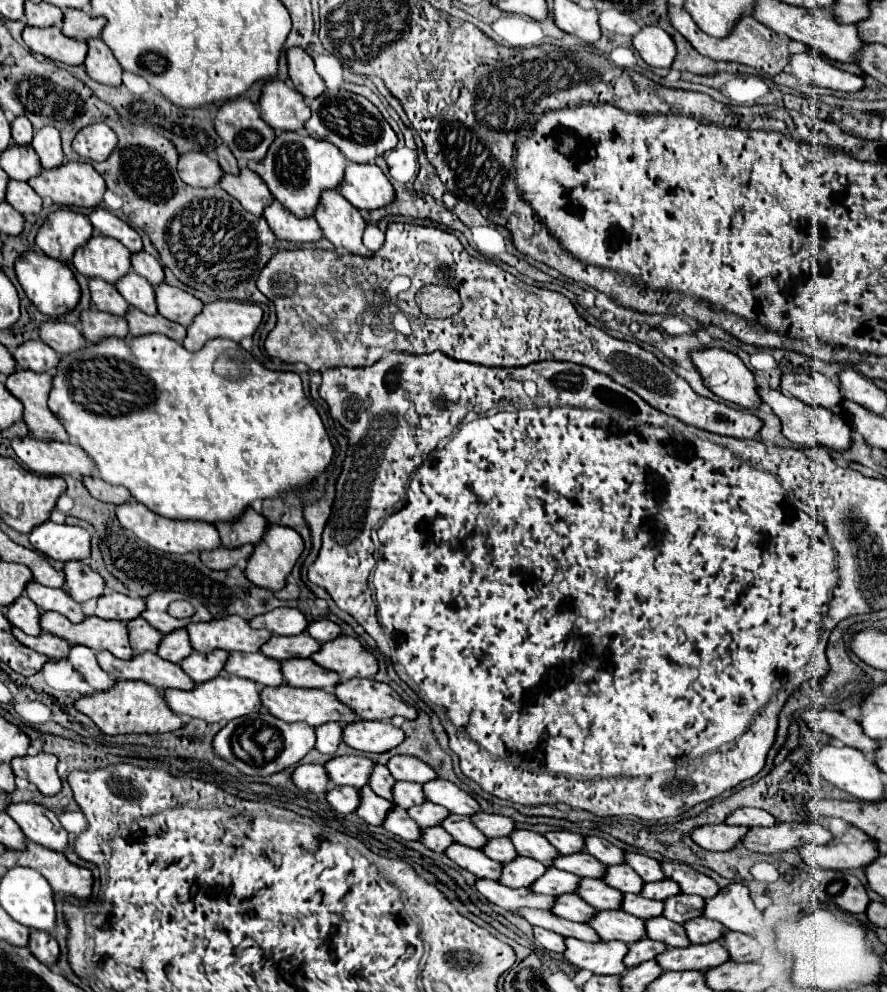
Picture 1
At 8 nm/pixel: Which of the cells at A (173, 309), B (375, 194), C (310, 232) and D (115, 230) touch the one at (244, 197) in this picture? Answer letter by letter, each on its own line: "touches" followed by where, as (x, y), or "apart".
A: apart
B: apart
C: touches (267, 207)
D: apart

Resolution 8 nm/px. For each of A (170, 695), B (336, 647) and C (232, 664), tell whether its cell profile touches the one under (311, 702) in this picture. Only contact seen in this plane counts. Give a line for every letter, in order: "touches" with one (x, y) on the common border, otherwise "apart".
A: touches (259, 699)
B: apart
C: touches (273, 685)

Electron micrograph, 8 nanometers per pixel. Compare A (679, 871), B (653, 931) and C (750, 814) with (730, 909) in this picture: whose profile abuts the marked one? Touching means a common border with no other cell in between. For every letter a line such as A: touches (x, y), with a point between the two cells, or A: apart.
A: touches (713, 895)
B: apart
C: apart

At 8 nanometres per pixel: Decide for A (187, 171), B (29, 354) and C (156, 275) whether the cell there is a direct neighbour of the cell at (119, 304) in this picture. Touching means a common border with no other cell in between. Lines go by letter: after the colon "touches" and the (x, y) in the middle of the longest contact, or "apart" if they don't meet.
A: apart
B: apart
C: apart

